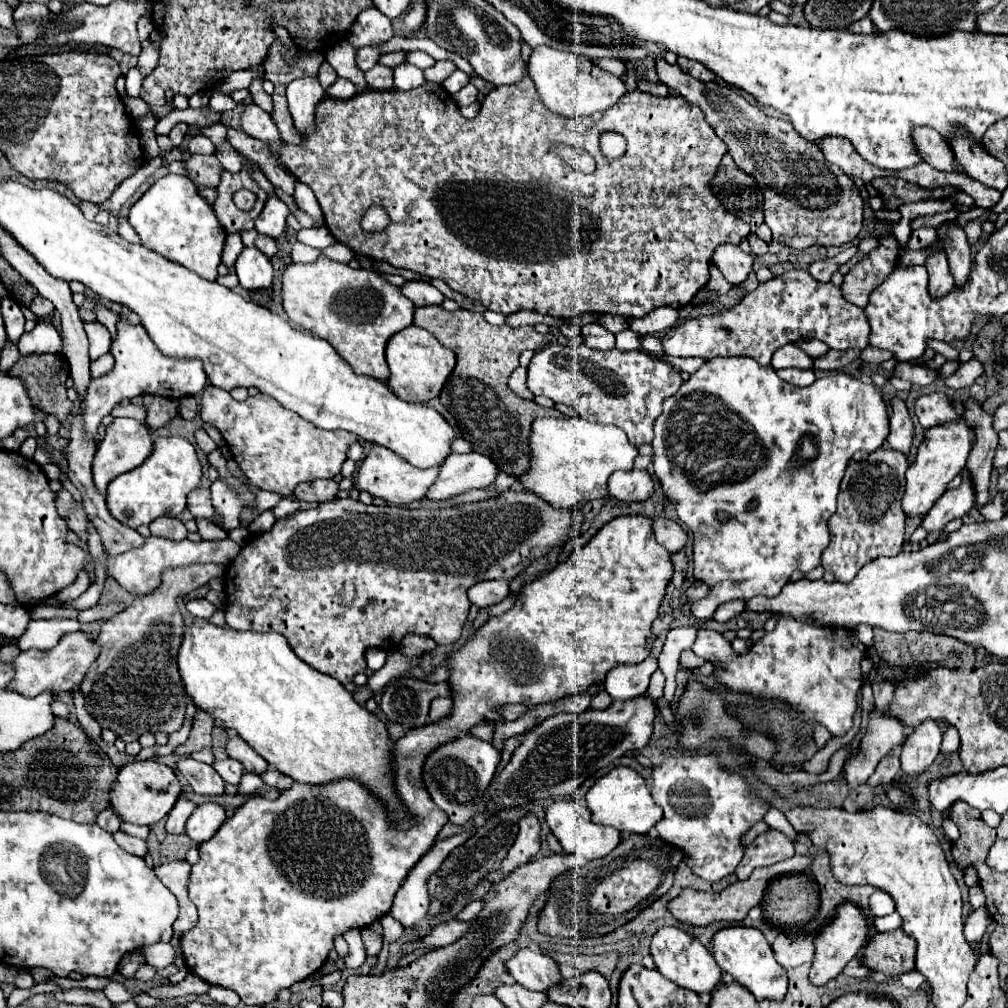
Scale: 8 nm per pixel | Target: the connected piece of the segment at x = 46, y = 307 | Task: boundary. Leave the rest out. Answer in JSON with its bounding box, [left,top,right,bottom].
[27,296,53,316]

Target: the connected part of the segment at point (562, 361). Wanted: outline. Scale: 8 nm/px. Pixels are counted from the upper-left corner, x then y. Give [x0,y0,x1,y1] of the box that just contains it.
[527,344,683,446]

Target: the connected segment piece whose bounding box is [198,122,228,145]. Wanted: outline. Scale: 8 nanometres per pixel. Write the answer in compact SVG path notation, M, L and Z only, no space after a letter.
M221 122L198 130L198 134L202 134L209 138L213 144L218 145L226 140L227 126Z

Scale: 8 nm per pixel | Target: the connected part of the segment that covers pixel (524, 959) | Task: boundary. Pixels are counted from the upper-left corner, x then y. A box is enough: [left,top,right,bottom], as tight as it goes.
[507,948,563,992]

